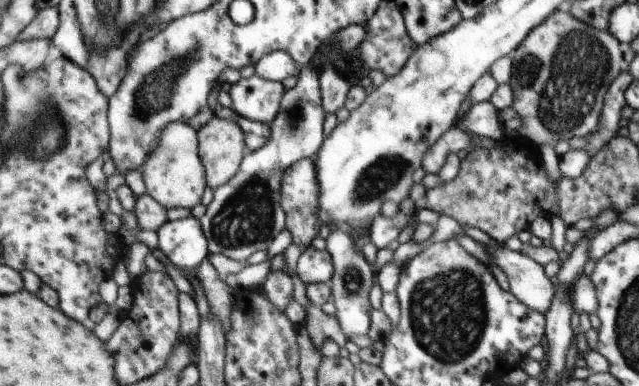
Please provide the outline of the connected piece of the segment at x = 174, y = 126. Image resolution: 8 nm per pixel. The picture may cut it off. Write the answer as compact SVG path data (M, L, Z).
M175 121L161 131L151 154L139 168L147 194L160 201L166 209L189 208L201 204L203 192L207 187L205 166L200 156L199 133L189 123Z

